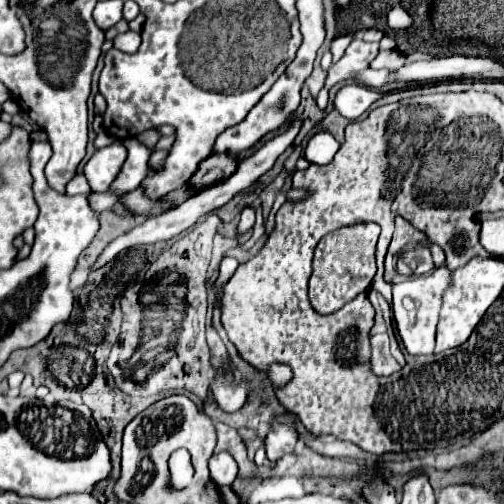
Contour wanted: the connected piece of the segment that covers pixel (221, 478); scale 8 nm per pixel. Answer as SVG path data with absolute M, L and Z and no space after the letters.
M227 452L214 454L208 466L210 466L210 478L216 486L232 486L238 473L238 466L230 454Z

